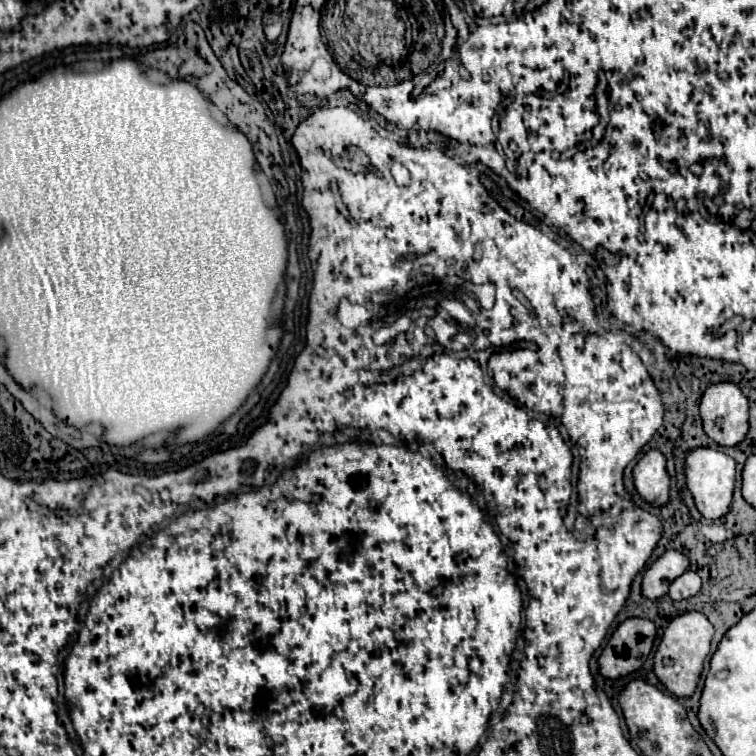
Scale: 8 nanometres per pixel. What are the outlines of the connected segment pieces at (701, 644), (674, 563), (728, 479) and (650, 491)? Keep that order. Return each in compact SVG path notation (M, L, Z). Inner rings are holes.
M686 612L676 616L664 630L658 650L654 654L654 674L658 680L666 686L666 690L678 698L682 696L692 696L698 678L702 674L702 664L706 654L710 652L710 642L712 642L714 628L708 622L708 618L702 612Z
M666 550L656 562L650 564L646 574L642 576L642 594L650 600L664 596L670 584L684 570L688 570L688 558L682 552Z
M694 448L686 456L686 486L694 496L696 508L704 518L716 520L722 518L732 500L732 488L734 488L734 474L736 474L736 462L718 450L712 448Z
M660 450L646 452L634 466L632 478L644 502L652 506L664 506L668 502L670 478L666 472L666 458Z

